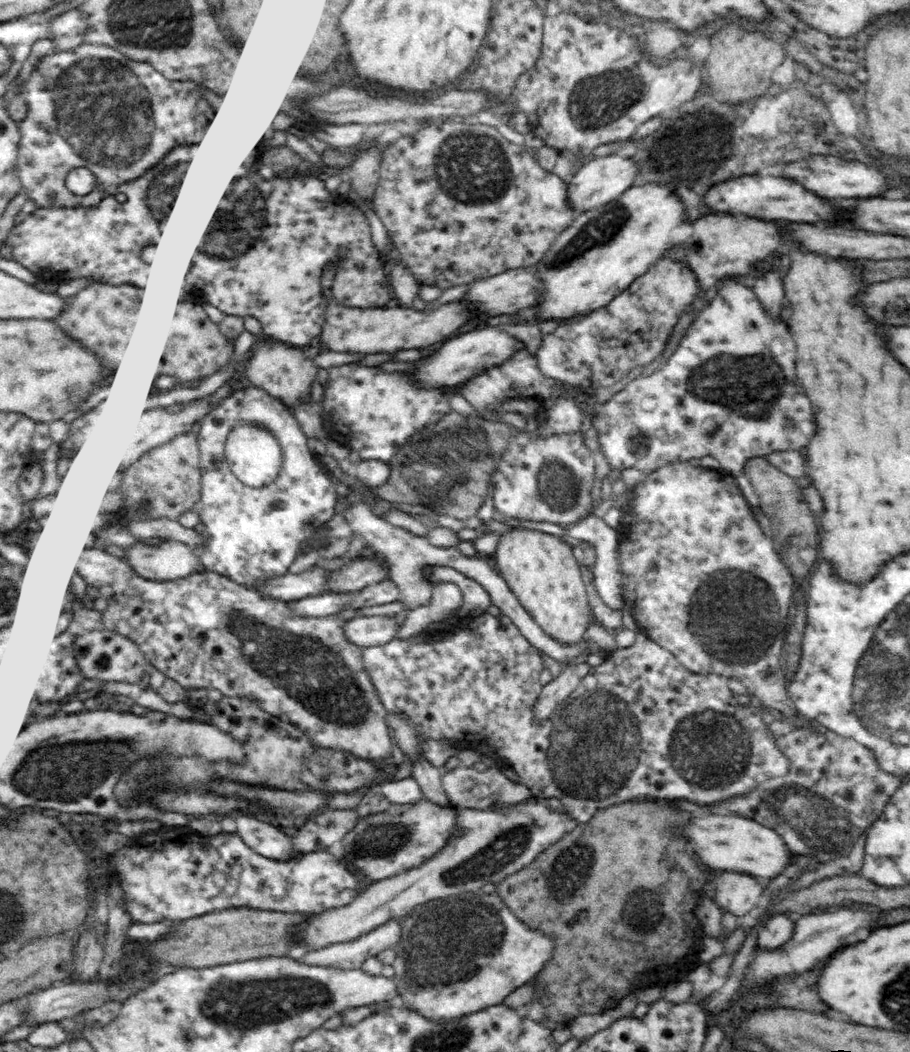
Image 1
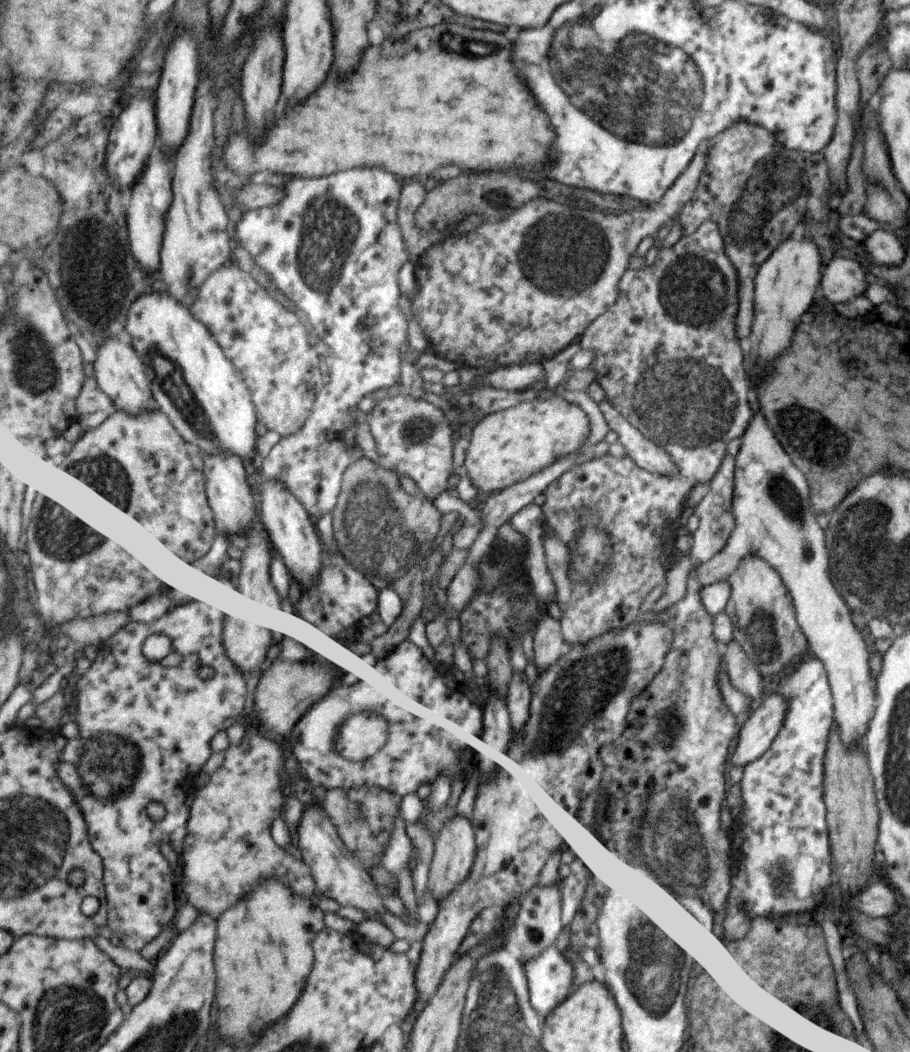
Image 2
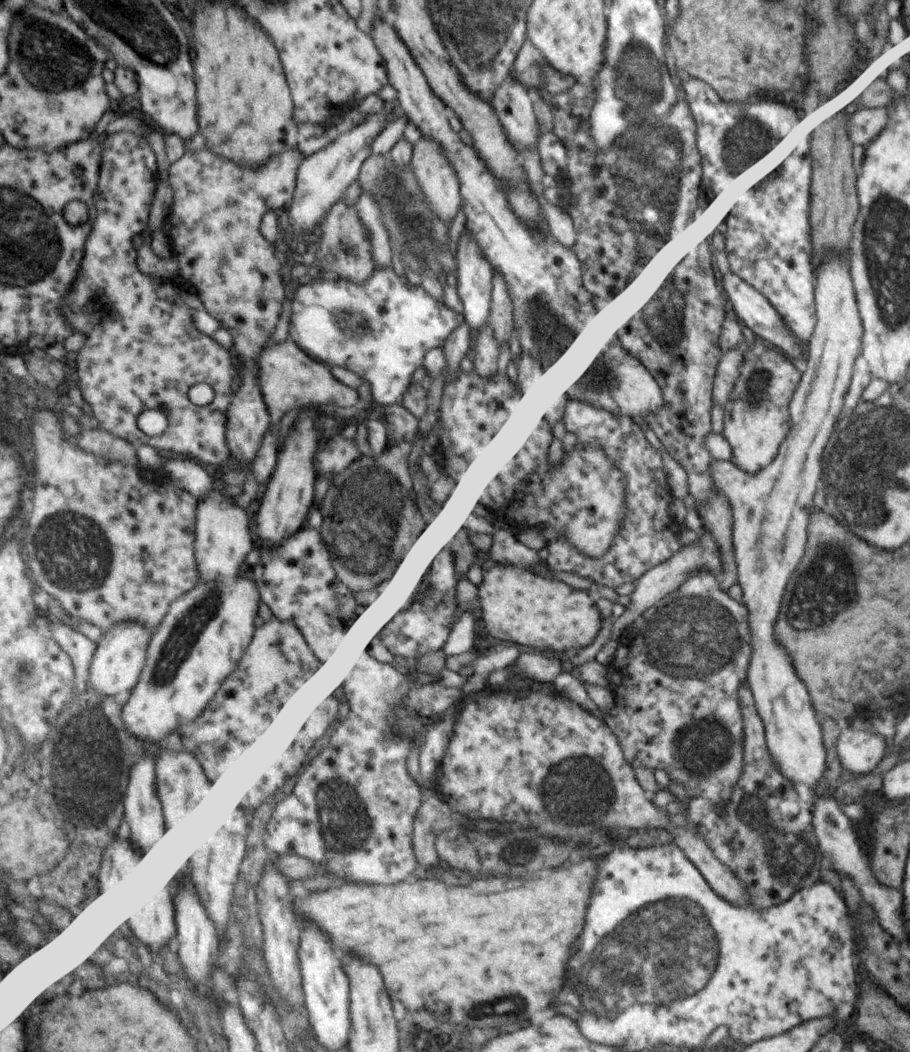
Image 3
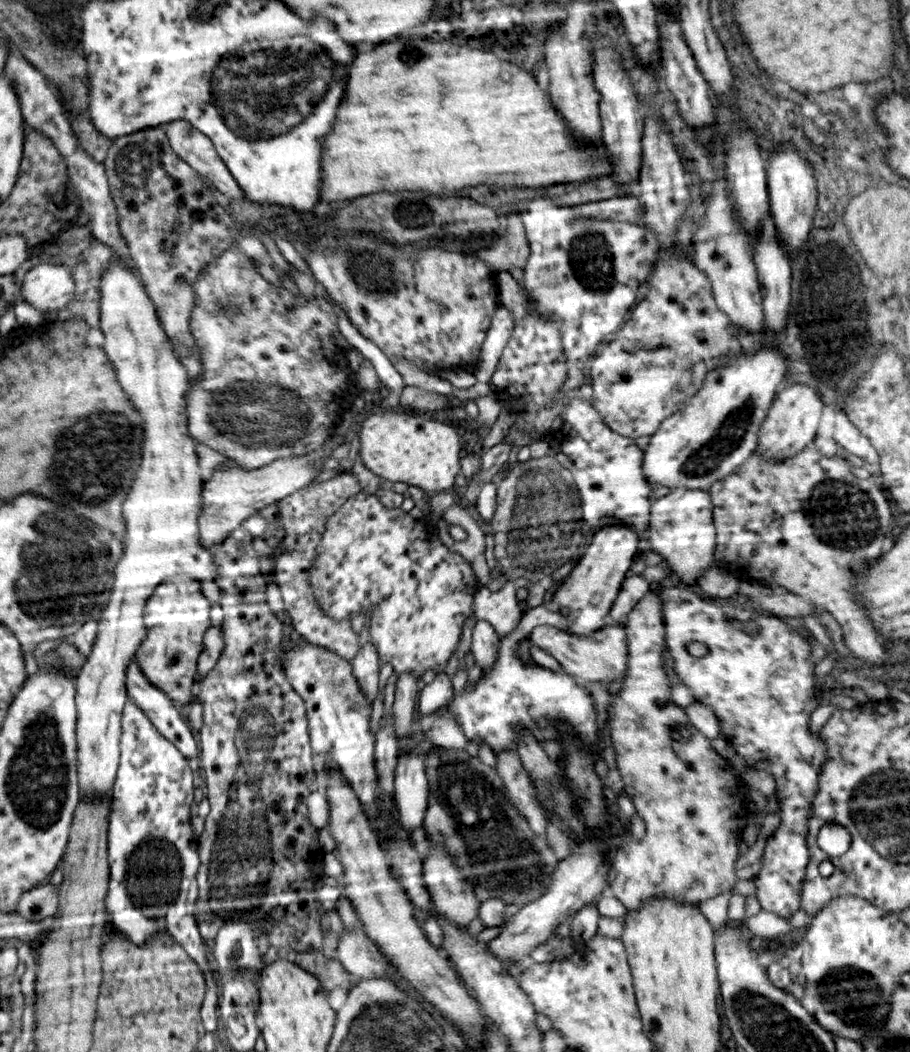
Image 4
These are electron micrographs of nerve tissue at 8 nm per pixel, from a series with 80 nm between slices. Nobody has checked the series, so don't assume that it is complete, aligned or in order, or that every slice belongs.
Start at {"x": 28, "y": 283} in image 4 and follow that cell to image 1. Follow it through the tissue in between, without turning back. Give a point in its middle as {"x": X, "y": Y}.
{"x": 737, "y": 893}

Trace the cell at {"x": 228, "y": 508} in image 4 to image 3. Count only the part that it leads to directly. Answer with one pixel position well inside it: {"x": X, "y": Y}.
{"x": 664, "y": 578}

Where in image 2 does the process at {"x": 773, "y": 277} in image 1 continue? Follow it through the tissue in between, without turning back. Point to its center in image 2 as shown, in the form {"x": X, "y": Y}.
{"x": 255, "y": 197}

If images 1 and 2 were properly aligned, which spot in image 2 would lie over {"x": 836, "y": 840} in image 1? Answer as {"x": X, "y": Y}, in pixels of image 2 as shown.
{"x": 790, "y": 176}

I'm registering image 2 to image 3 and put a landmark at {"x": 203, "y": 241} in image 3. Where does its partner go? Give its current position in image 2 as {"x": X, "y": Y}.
{"x": 213, "y": 826}

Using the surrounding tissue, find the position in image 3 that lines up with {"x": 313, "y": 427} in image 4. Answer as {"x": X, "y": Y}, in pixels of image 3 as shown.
{"x": 647, "y": 630}

